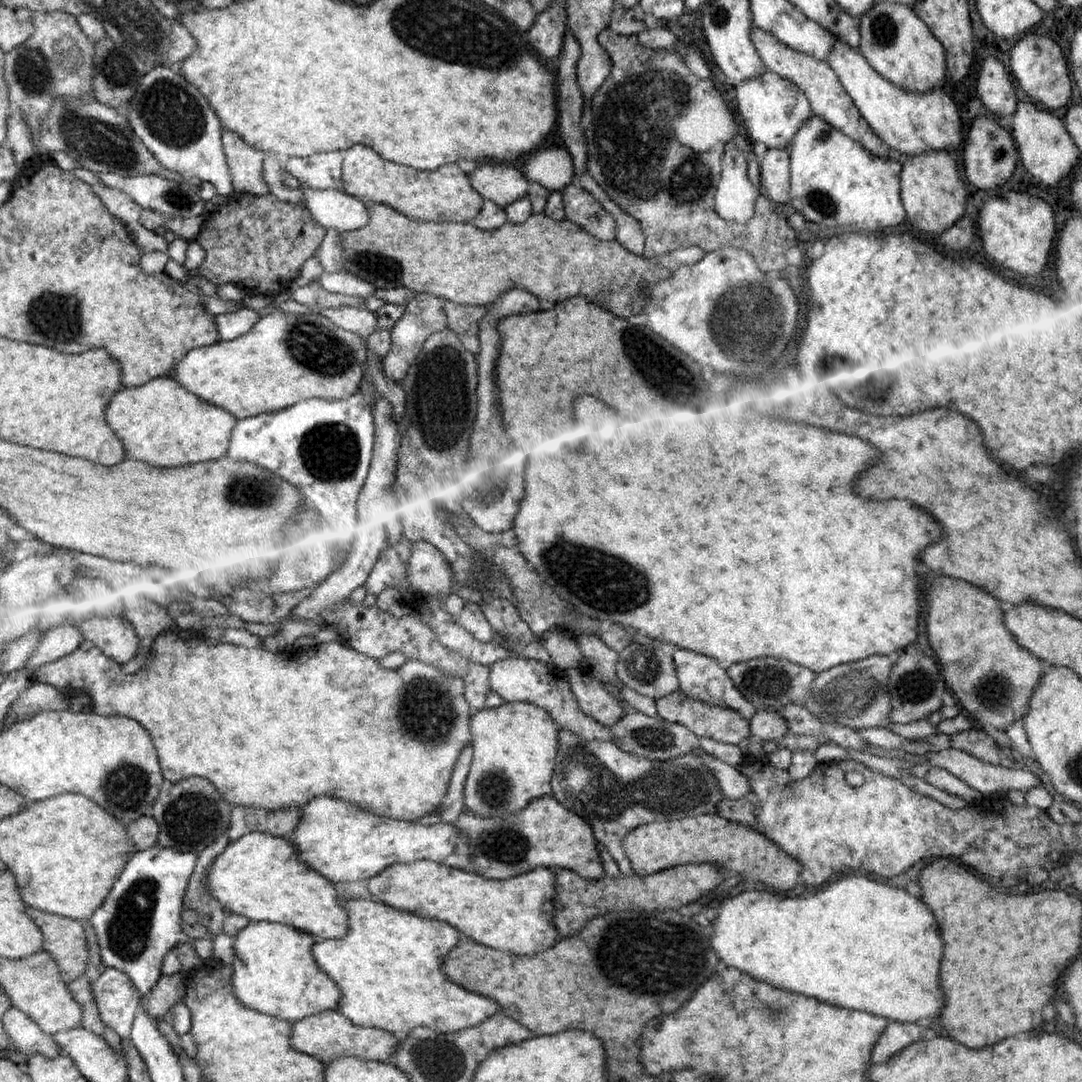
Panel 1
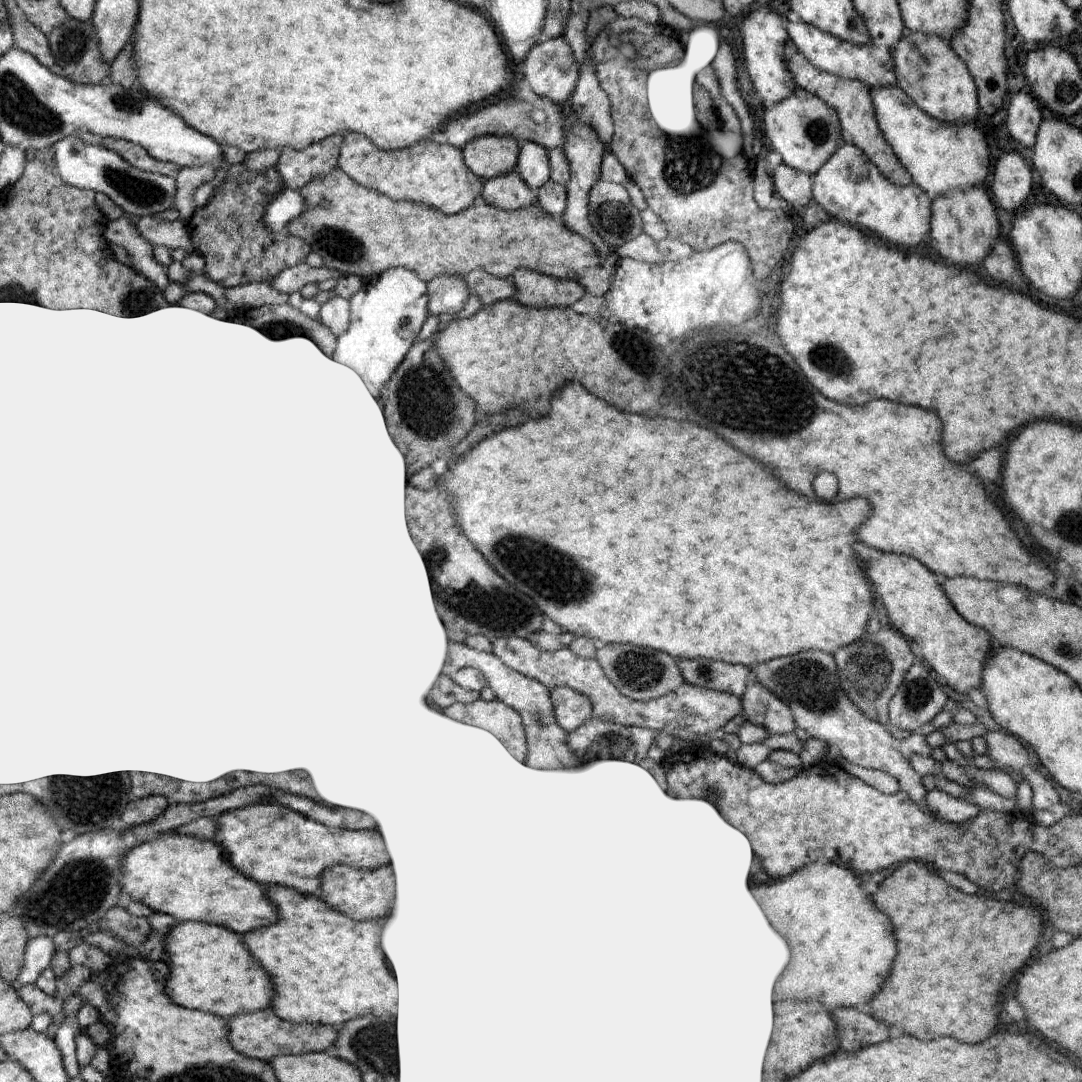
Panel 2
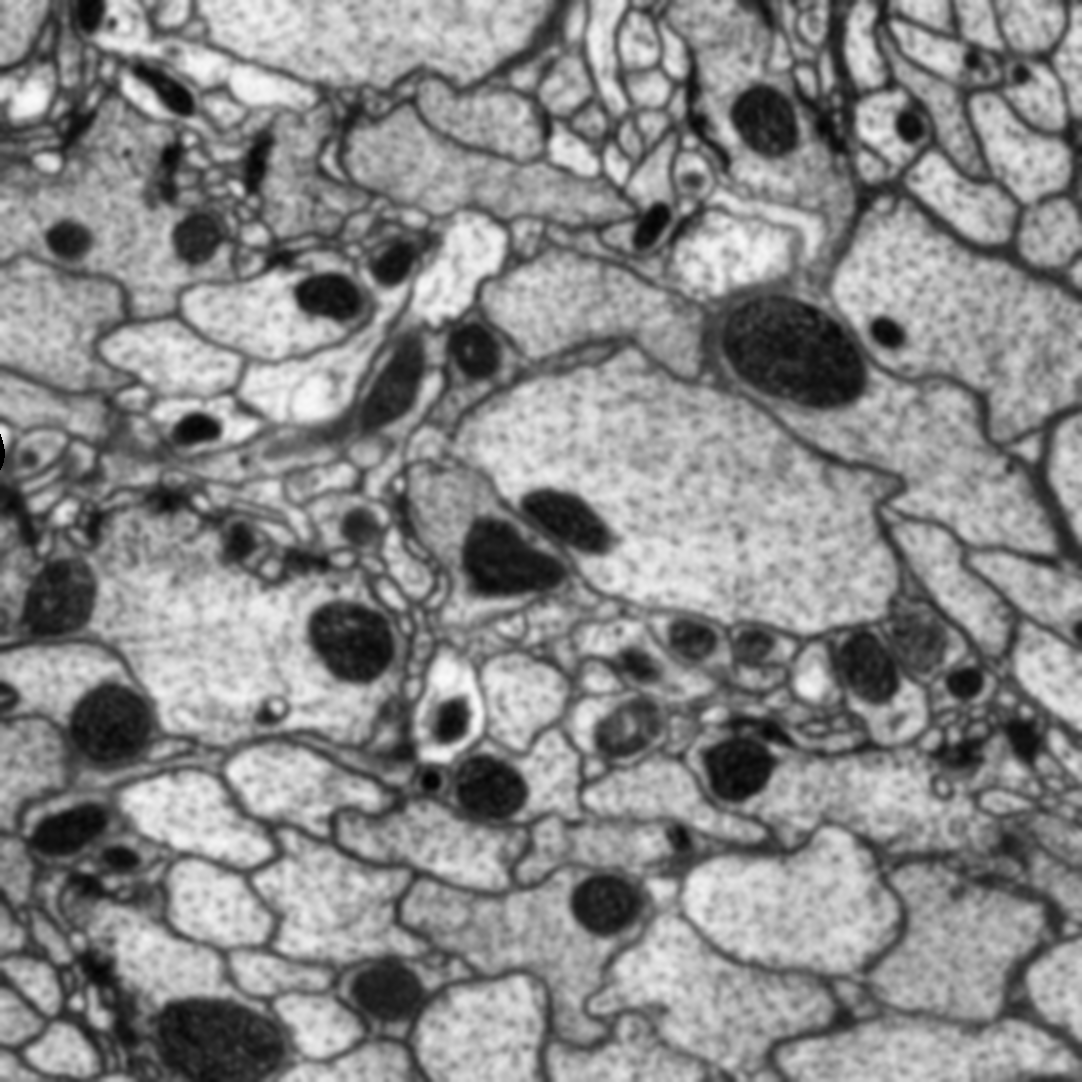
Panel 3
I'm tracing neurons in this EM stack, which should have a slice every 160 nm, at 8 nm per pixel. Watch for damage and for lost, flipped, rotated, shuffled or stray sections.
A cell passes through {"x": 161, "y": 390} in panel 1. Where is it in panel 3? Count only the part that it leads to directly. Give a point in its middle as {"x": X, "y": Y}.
{"x": 169, "y": 357}

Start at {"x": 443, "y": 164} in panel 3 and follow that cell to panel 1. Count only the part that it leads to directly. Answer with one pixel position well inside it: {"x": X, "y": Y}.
{"x": 555, "y": 260}

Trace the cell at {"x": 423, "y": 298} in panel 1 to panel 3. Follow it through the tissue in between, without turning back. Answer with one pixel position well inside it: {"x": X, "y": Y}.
{"x": 526, "y": 232}

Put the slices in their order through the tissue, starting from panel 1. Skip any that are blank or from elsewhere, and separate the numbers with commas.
1, 2, 3

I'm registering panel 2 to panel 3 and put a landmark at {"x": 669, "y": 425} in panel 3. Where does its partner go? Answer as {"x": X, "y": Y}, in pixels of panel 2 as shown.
{"x": 609, "y": 459}

